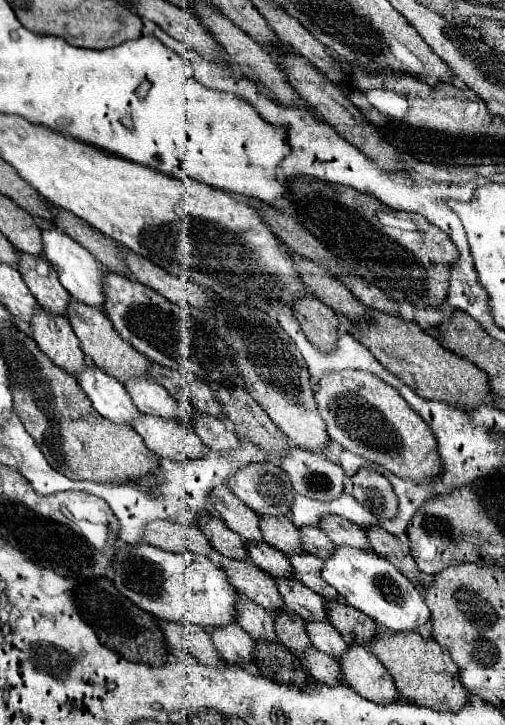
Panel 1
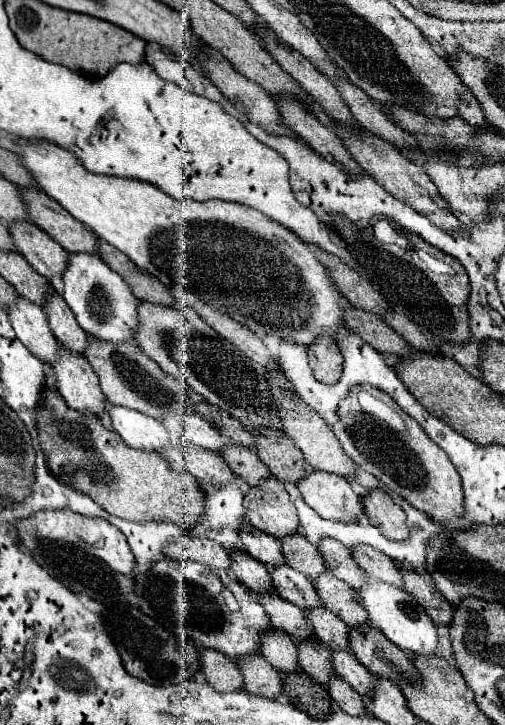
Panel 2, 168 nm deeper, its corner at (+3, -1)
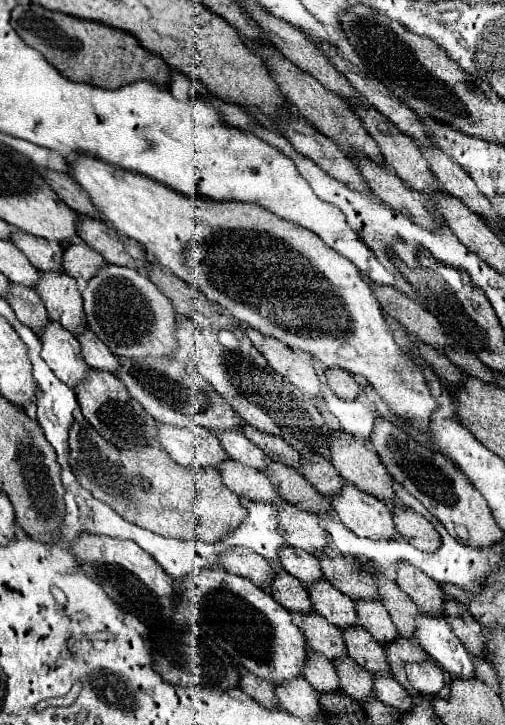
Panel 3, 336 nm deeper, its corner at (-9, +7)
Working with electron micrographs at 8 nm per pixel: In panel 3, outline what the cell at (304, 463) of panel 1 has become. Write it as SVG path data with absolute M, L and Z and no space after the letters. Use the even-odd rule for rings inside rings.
M344 483L342 491L332 499L332 507L338 513L338 517L342 519L342 523L356 533L358 537L368 537L368 539L392 539L398 535L396 527L394 527L394 519L392 519L392 511L386 503L382 503L380 499L356 489L352 483Z

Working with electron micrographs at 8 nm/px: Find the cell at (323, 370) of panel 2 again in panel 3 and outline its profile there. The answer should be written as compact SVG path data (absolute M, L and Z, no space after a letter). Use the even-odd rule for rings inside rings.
M328 369L326 371L326 379L328 379L330 389L344 401L354 401L362 393L362 389L354 381L354 377L350 373L344 373L342 369Z

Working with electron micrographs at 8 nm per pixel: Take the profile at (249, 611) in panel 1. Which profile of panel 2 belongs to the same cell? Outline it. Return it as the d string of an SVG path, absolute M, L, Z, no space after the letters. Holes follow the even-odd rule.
M268 629L260 633L260 653L278 671L298 671L294 641L280 629Z

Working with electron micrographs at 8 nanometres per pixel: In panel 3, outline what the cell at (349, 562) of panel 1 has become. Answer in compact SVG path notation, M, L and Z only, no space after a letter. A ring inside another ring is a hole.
M422 613L416 617L416 633L420 647L442 665L452 679L474 679L474 663L460 639L452 633L450 625L442 617Z

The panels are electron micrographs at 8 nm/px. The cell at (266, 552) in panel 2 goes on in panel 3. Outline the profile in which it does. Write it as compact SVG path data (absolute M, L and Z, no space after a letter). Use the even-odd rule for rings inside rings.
M292 547L280 549L280 561L282 561L284 569L292 577L296 577L300 583L304 583L306 587L324 579L322 569L320 569L320 561L314 555L304 553L302 549L292 549Z

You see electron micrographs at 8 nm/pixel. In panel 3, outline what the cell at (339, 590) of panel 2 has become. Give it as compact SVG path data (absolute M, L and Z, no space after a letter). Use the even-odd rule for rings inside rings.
M356 601L358 609L358 623L382 645L388 645L388 641L398 639L398 629L392 623L386 607L380 601Z

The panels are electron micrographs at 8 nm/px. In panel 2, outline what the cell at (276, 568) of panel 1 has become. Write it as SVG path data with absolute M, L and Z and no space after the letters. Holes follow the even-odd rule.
M268 565L268 571L272 575L274 591L280 593L280 597L292 601L294 605L300 605L302 609L306 609L308 605L320 605L316 589L312 589L312 581L302 573L294 571L290 565Z

